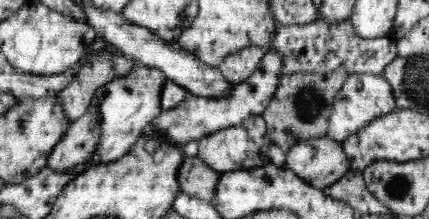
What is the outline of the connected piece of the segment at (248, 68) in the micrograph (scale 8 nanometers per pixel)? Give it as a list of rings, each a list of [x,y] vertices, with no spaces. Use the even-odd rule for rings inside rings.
[[[244,47],[243,50],[224,57],[224,61],[219,65],[220,71],[224,74],[224,78],[233,84],[242,83],[258,69],[264,53],[266,53],[264,47]]]

